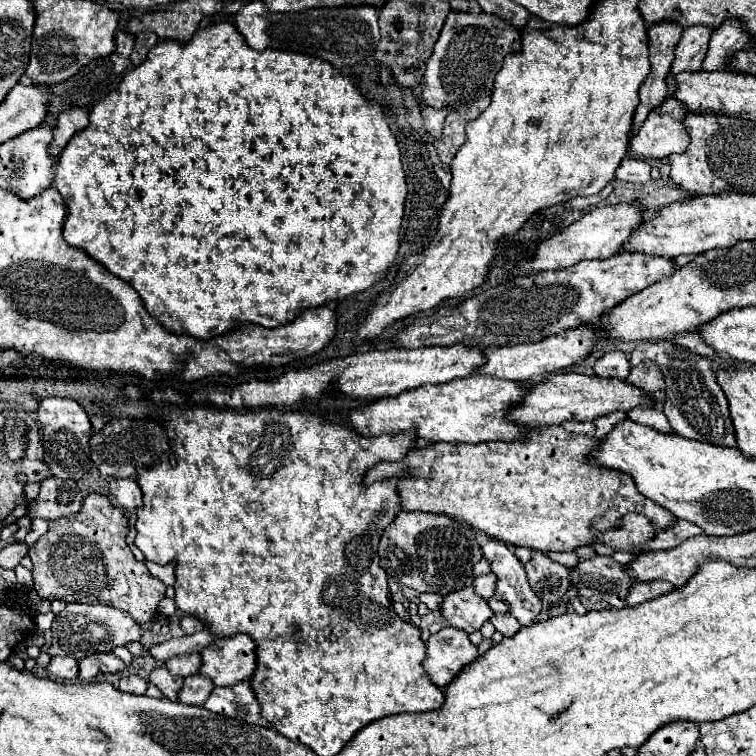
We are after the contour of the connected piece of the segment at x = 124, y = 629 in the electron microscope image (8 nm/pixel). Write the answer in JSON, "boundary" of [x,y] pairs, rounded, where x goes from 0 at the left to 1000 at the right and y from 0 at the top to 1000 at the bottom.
{"boundary":[[[89,799],[89,804],[73,815],[67,836],[70,836],[70,849],[65,865],[97,868],[102,873],[118,865],[147,862],[152,854],[165,854],[168,849],[187,847],[189,841],[189,831],[168,810],[160,810],[139,799]]]}

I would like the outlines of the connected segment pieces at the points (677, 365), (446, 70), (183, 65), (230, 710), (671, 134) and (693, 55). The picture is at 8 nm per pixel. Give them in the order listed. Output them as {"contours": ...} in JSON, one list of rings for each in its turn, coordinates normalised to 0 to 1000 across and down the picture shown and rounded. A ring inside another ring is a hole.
{"contours":[[[[869,450],[843,455],[840,463],[832,468],[832,476],[835,484],[843,484],[848,479],[864,479],[877,489],[882,521],[877,545],[896,574],[911,582],[925,582],[946,590],[972,590],[972,566],[964,550],[962,526],[946,503],[946,492],[938,474],[925,471],[911,460],[896,458],[888,450]]],[[[594,16],[583,48],[565,79],[562,98],[557,103],[557,138],[575,146],[594,146],[586,180],[573,185],[573,193],[586,217],[594,217],[604,198],[615,190],[615,164],[628,159],[647,138],[655,111],[655,101],[663,93],[671,71],[689,69],[689,42],[668,26],[652,19],[618,19]]],[[[303,29],[258,42],[250,58],[230,53],[210,56],[187,87],[163,101],[155,119],[123,140],[118,148],[118,167],[99,177],[81,201],[70,243],[89,272],[83,315],[176,378],[192,399],[194,413],[224,439],[247,442],[263,450],[292,444],[321,434],[324,429],[366,434],[388,426],[406,407],[425,405],[435,397],[454,397],[504,373],[528,331],[533,267],[538,262],[525,185],[517,177],[504,143],[491,138],[462,101],[451,101],[448,93],[430,85],[430,79],[398,74],[393,69],[335,66]],[[208,399],[216,399],[226,410],[226,418],[208,413]]],[[[321,899],[308,907],[284,907],[271,929],[271,937],[284,944],[295,944],[300,950],[358,963],[345,947],[345,937],[332,910],[332,899]]],[[[882,130],[851,161],[843,177],[835,177],[835,196],[845,209],[872,212],[885,204],[901,204],[911,193],[911,177],[903,159],[909,143],[896,130]]],[[[917,34],[903,40],[903,48],[893,63],[893,79],[888,87],[888,98],[898,95],[919,95],[927,93],[927,79],[935,71],[935,58],[940,50],[940,40],[935,34]]]]}

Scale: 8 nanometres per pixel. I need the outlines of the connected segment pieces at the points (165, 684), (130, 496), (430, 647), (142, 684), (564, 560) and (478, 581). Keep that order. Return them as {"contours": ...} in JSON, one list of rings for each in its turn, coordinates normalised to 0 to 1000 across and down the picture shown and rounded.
{"contours":[[[[205,884],[197,894],[197,902],[202,902],[218,923],[224,926],[234,926],[234,918],[239,913],[239,905],[242,905],[242,897],[237,894],[229,894],[221,884]]],[[[165,632],[147,635],[144,651],[155,659],[160,672],[165,672],[168,677],[179,677],[189,667],[187,664],[187,648],[184,648],[179,635],[165,635]]],[[[591,828],[565,847],[565,873],[560,878],[573,902],[589,910],[631,868],[631,854],[623,852],[618,836]]],[[[165,894],[165,897],[160,897],[157,913],[171,915],[171,918],[192,918],[194,902],[189,897],[184,897],[184,894]]],[[[726,730],[726,738],[737,741],[739,746],[745,746],[750,751],[761,751],[769,743],[769,738],[761,730]]],[[[652,757],[647,759],[636,759],[626,767],[626,778],[634,788],[639,791],[649,791],[652,783],[655,783],[655,772],[657,772],[657,762],[652,762]]]]}

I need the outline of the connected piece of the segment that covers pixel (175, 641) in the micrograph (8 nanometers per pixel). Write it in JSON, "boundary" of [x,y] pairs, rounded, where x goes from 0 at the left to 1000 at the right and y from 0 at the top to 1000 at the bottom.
{"boundary":[[[266,833],[258,836],[255,841],[239,841],[239,844],[226,844],[216,852],[205,852],[200,854],[200,868],[210,876],[218,876],[234,865],[247,865],[247,862],[266,862],[269,857],[274,857],[276,852],[282,852],[282,839],[276,833]]]}

